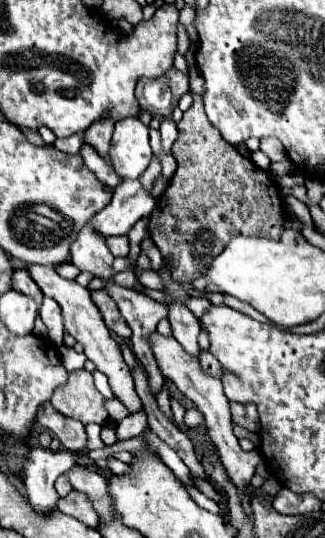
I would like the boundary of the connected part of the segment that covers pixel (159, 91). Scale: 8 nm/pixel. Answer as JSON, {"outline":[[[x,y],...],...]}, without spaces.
{"outline":[[[176,67],[156,79],[140,79],[136,84],[136,99],[144,111],[170,117],[178,99],[188,93],[188,75]]]}

